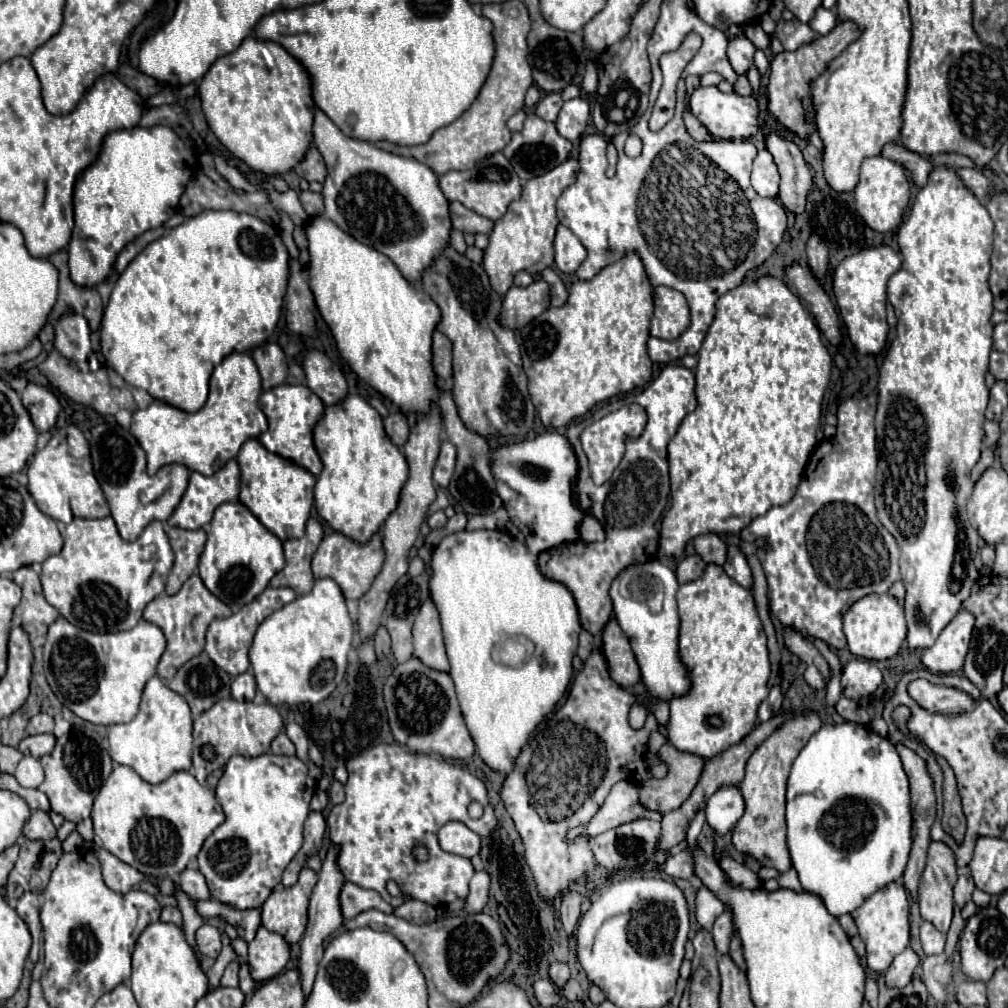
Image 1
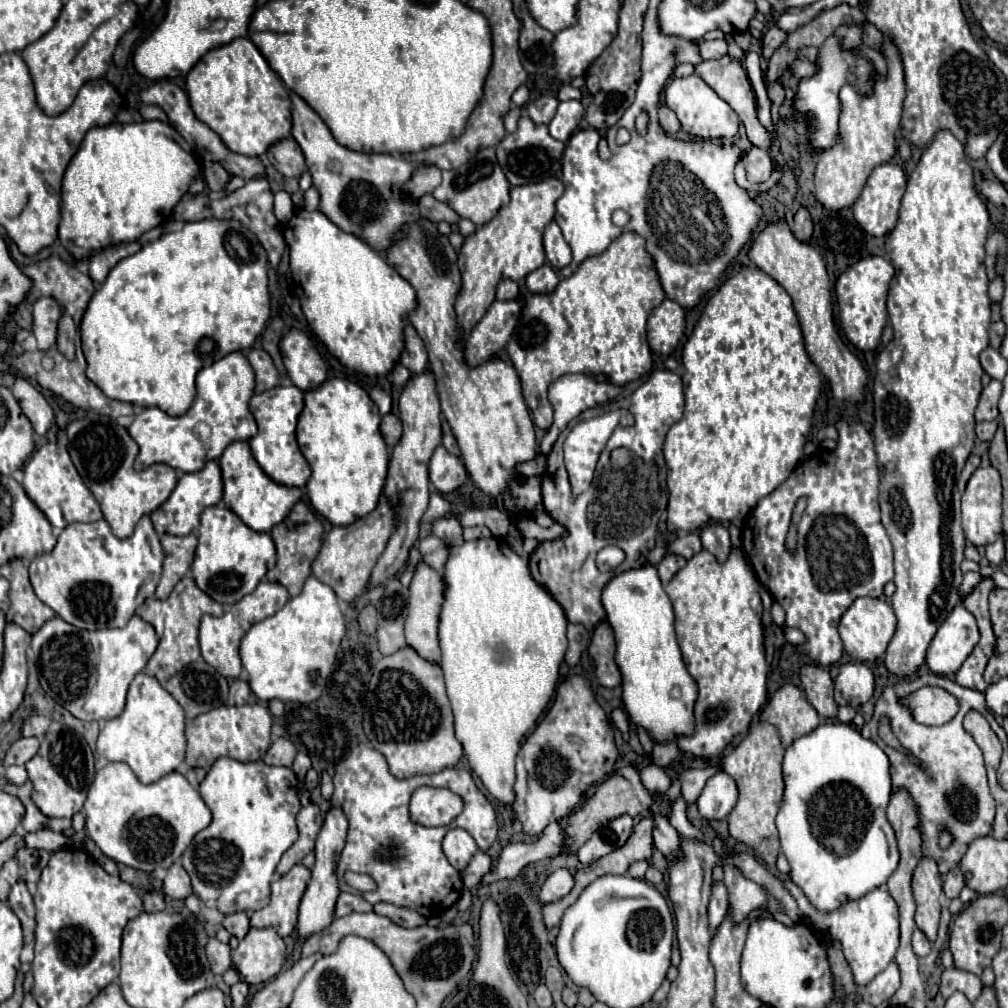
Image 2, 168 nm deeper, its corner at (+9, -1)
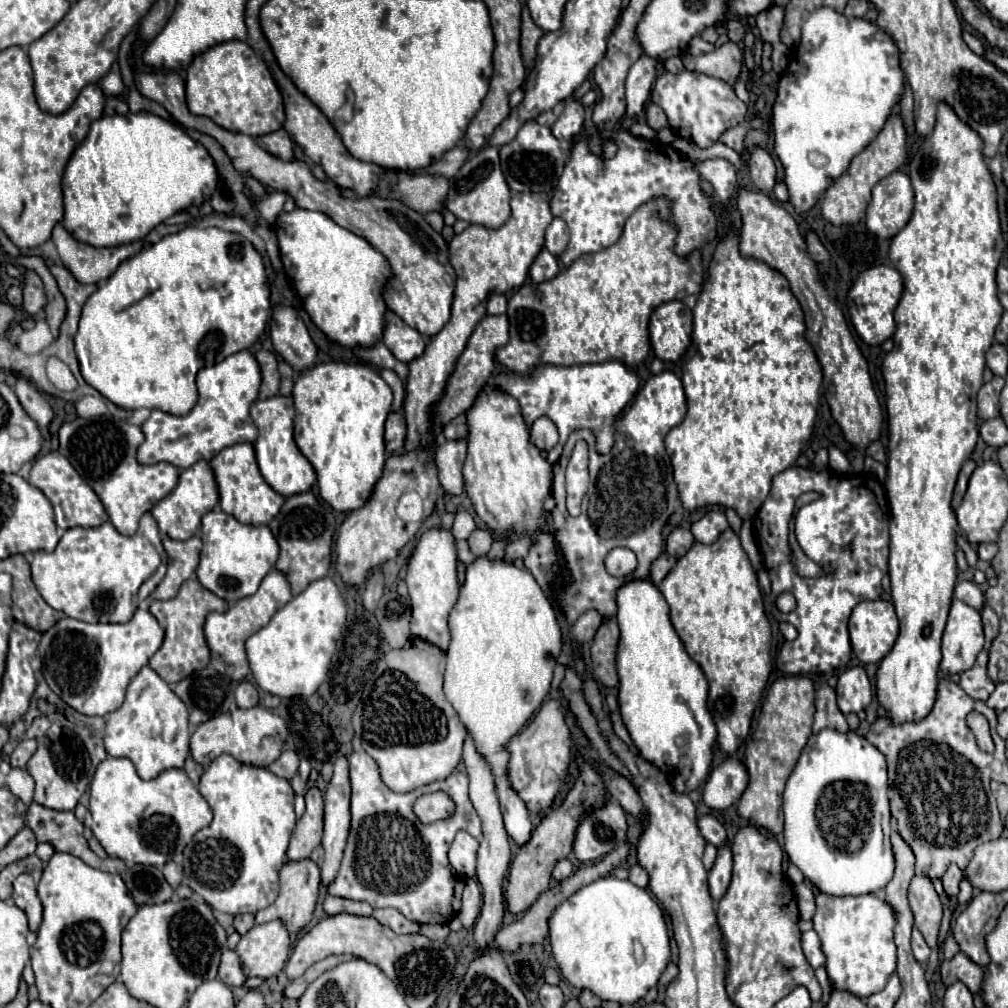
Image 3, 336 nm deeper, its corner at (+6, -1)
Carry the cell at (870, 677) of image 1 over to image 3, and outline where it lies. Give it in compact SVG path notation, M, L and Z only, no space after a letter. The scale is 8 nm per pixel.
M864 667L846 669L838 677L836 695L838 695L838 707L844 715L864 711L874 699L872 683L870 683Z

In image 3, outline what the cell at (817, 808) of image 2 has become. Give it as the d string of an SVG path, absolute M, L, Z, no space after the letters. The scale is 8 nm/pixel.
M822 729L820 733L814 733L808 743L804 745L802 753L800 753L800 759L786 783L786 791L783 793L782 811L786 823L784 823L784 851L788 853L790 861L804 873L804 877L816 887L820 889L822 893L828 893L828 895L864 895L864 893L874 893L882 887L888 885L888 881L892 879L894 875L894 853L888 845L888 839L886 839L886 833L882 829L882 815L888 811L888 767L886 767L886 761L884 761L884 755L864 737L856 735L854 731L848 731L848 733L840 733L836 729Z

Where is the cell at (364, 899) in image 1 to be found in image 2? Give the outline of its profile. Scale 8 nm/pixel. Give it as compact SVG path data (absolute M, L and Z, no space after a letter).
M341 893L337 899L337 905L335 905L335 917L343 917L343 915L349 915L353 911L369 913L369 911L373 911L373 905L369 905L361 895Z

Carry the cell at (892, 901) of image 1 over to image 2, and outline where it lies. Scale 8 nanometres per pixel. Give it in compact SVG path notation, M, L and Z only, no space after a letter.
M783 879L783 881L785 881L785 887L791 891L791 895L797 899L799 909L807 917L807 923L811 927L815 927L821 935L841 943L843 955L845 955L845 959L853 971L853 979L859 987L865 987L877 973L881 973L881 969L885 969L893 961L895 951L899 947L899 911L897 911L897 903L885 889L875 889L861 899L849 901L849 903L837 907L835 911L823 913L823 911L817 911L807 901L805 893L793 881L789 881L789 879Z

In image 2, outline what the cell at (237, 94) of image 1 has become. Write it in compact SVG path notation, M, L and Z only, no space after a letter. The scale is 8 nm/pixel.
M245 37L205 53L189 71L185 89L195 117L221 135L225 145L235 153L263 155L269 145L289 137L291 101L287 89L265 63L253 41Z

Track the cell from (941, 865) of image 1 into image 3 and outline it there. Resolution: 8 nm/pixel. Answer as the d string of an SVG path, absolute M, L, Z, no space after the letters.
M914 875L910 889L908 889L908 901L916 919L916 927L924 935L926 943L936 949L938 945L938 929L942 919L942 903L938 893L934 891L934 885L924 875Z

